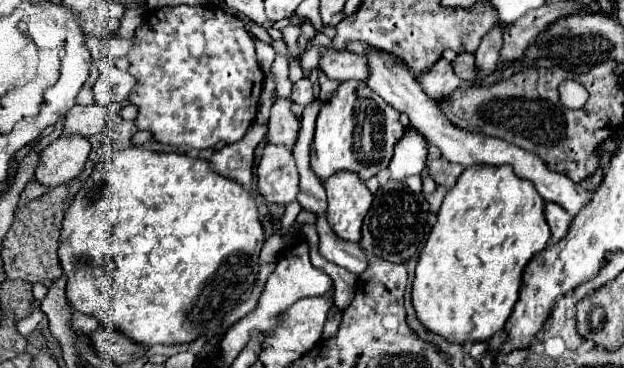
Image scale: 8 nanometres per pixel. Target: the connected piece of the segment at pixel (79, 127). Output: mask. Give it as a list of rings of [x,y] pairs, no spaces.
[[[76,104],[70,108],[70,112],[64,118],[62,136],[98,134],[106,128],[106,114],[108,114],[108,110],[100,104],[92,104],[92,106],[78,106]]]

